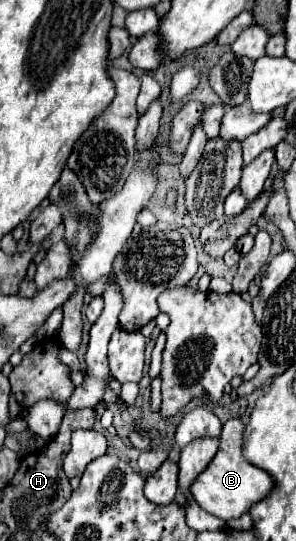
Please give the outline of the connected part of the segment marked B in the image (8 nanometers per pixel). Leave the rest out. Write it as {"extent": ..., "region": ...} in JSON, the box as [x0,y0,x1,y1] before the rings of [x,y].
{"extent":[191,419,275,521],"region":[[[229,419],[223,425],[223,435],[221,435],[221,443],[219,443],[219,451],[213,459],[213,463],[209,463],[207,471],[203,471],[203,475],[199,475],[199,479],[191,485],[191,493],[195,497],[195,501],[199,503],[201,509],[205,509],[207,513],[213,513],[215,517],[229,521],[229,519],[239,519],[243,513],[247,513],[255,503],[263,501],[273,489],[275,481],[273,477],[251,465],[245,457],[243,457],[243,443],[241,443],[241,435],[245,431],[245,425],[241,419]]]}

